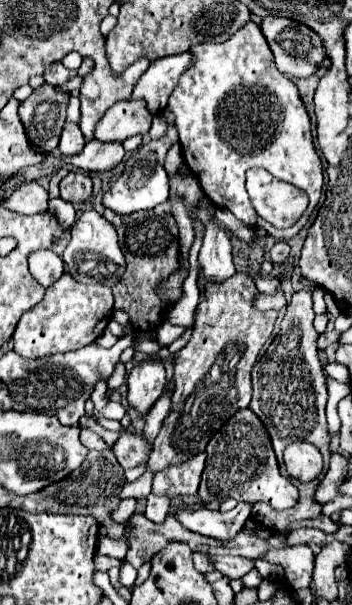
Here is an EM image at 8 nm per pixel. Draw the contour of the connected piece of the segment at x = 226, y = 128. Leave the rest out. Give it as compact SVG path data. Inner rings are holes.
M253 20L227 42L197 44L191 52L195 62L181 76L167 104L167 110L175 116L185 164L215 206L229 208L237 220L251 228L263 228L277 240L293 238L307 224L323 188L323 166L313 146L311 122L297 86L277 70L261 26ZM255 166L307 192L309 208L291 228L277 230L269 222L261 222L261 216L253 210L245 190L245 170Z

